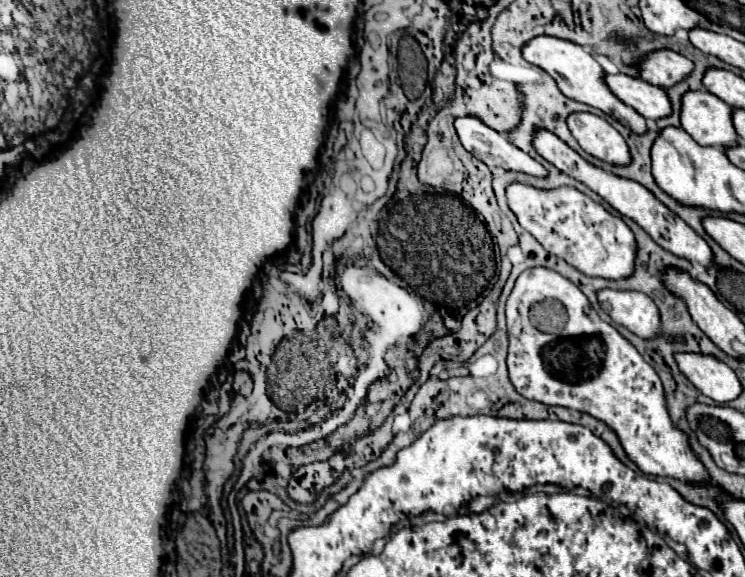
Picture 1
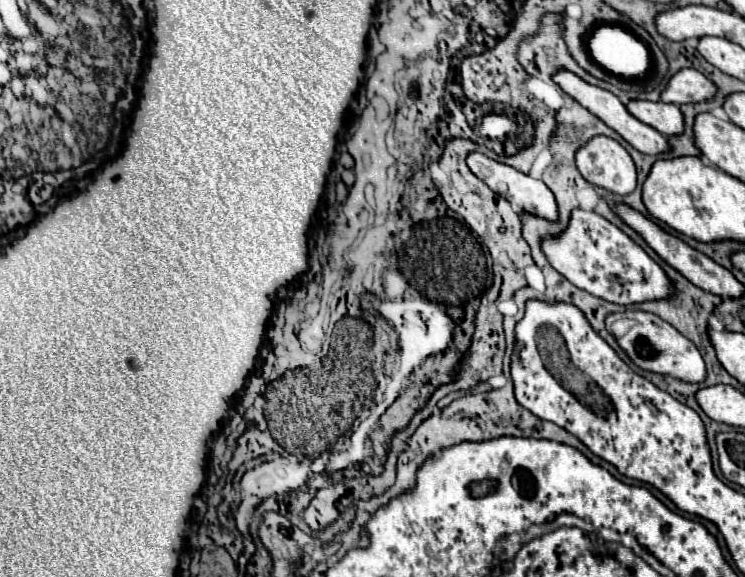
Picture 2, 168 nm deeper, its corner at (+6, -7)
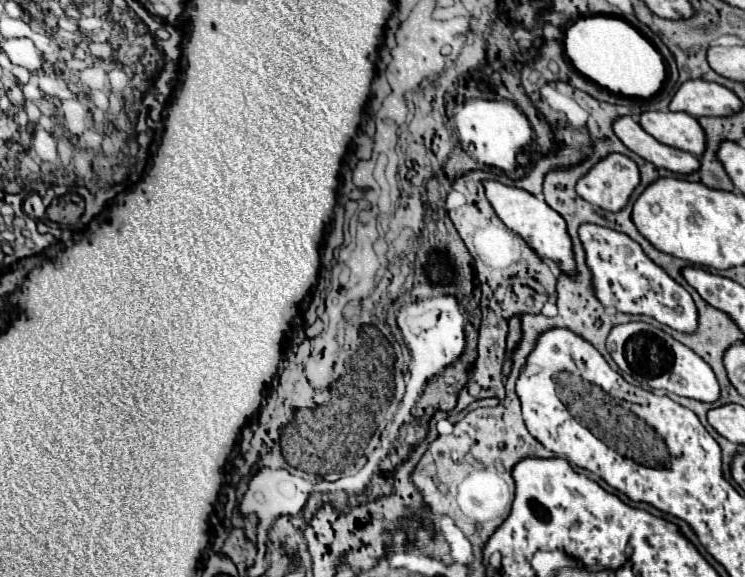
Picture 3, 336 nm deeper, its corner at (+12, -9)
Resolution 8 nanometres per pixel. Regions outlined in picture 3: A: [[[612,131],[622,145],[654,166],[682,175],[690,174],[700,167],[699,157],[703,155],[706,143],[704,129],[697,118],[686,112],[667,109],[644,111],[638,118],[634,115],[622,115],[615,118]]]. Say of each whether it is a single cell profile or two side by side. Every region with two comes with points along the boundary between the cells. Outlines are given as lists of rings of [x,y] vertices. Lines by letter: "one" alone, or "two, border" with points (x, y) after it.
A: two, border (638, 118), (638, 123), (659, 141), (689, 151), (698, 157)

